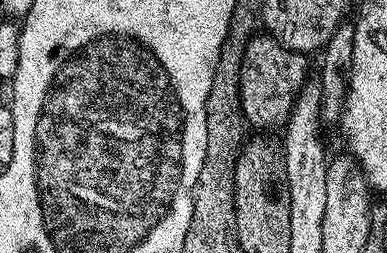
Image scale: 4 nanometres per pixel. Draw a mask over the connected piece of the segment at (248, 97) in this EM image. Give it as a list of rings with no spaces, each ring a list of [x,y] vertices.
[[[257,33],[245,44],[245,52],[241,58],[241,72],[239,73],[238,93],[241,98],[241,114],[250,128],[257,133],[273,133],[273,130],[284,128],[289,119],[291,109],[295,105],[297,95],[305,86],[309,75],[309,63],[304,54],[287,49],[277,39],[268,33]]]

